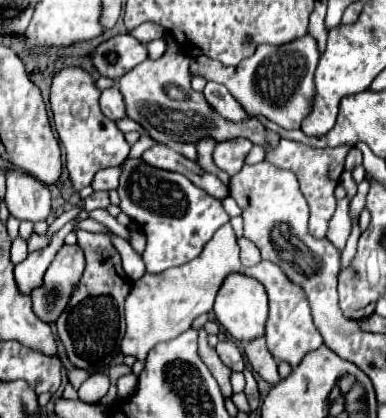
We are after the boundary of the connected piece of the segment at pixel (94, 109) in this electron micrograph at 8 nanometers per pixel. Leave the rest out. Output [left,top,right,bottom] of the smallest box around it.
[50,67,130,191]

